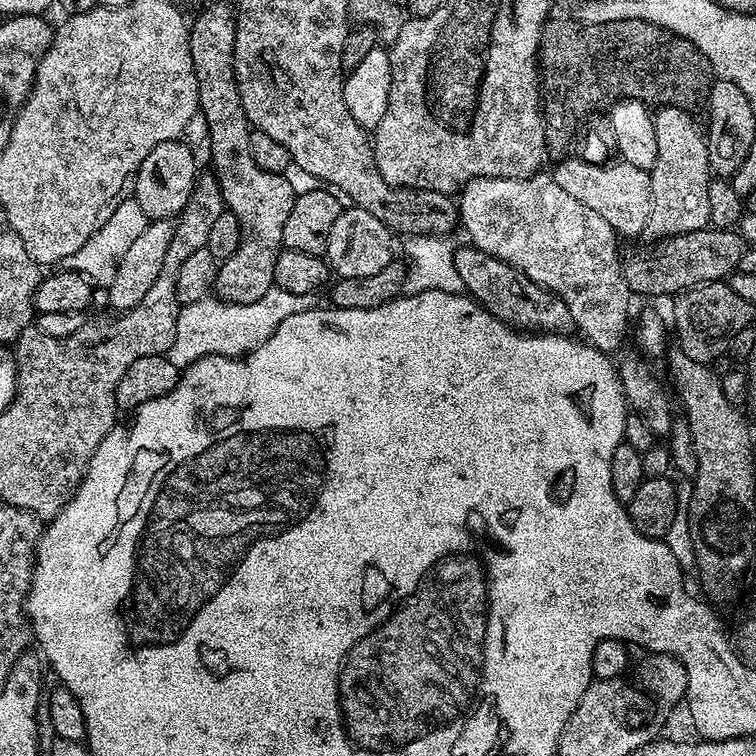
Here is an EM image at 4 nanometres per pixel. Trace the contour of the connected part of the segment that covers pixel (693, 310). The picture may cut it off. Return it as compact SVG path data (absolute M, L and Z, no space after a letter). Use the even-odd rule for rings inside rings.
M724 280L699 284L676 293L672 304L672 320L676 323L676 340L679 351L694 362L711 365L720 355L728 352L730 342L738 330L753 327L754 306L734 292Z

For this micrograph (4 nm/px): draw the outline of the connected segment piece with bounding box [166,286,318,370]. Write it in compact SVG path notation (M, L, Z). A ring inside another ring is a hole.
M274 286L266 290L258 302L249 304L227 304L219 298L205 298L185 304L178 314L174 342L166 353L168 361L177 370L183 370L204 356L247 357L248 353L262 346L262 342L266 342L266 338L270 338L270 334L274 334L274 330L278 330L278 326L282 326L290 314L302 314L317 307L316 298L313 293L290 294Z

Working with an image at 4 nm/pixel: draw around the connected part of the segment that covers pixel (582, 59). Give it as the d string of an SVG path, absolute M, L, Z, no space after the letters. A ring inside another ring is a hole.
M552 18L537 32L533 71L536 79L536 114L541 129L539 163L542 167L567 153L564 151L571 146L576 127L591 112L604 107L607 109L621 98L640 100L649 106L681 108L682 111L693 114L699 113L699 108L701 111L707 105L714 73L706 54L702 54L702 50L698 50L698 46L694 46L686 38L675 36L664 28L655 28L650 22L641 20L605 24L575 22L564 20L559 24Z

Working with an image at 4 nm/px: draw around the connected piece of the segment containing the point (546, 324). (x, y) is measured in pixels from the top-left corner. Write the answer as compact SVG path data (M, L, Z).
M473 246L457 247L455 253L454 266L458 266L458 274L462 274L467 293L504 324L528 334L568 334L573 331L570 310L562 298L534 283L522 270Z

